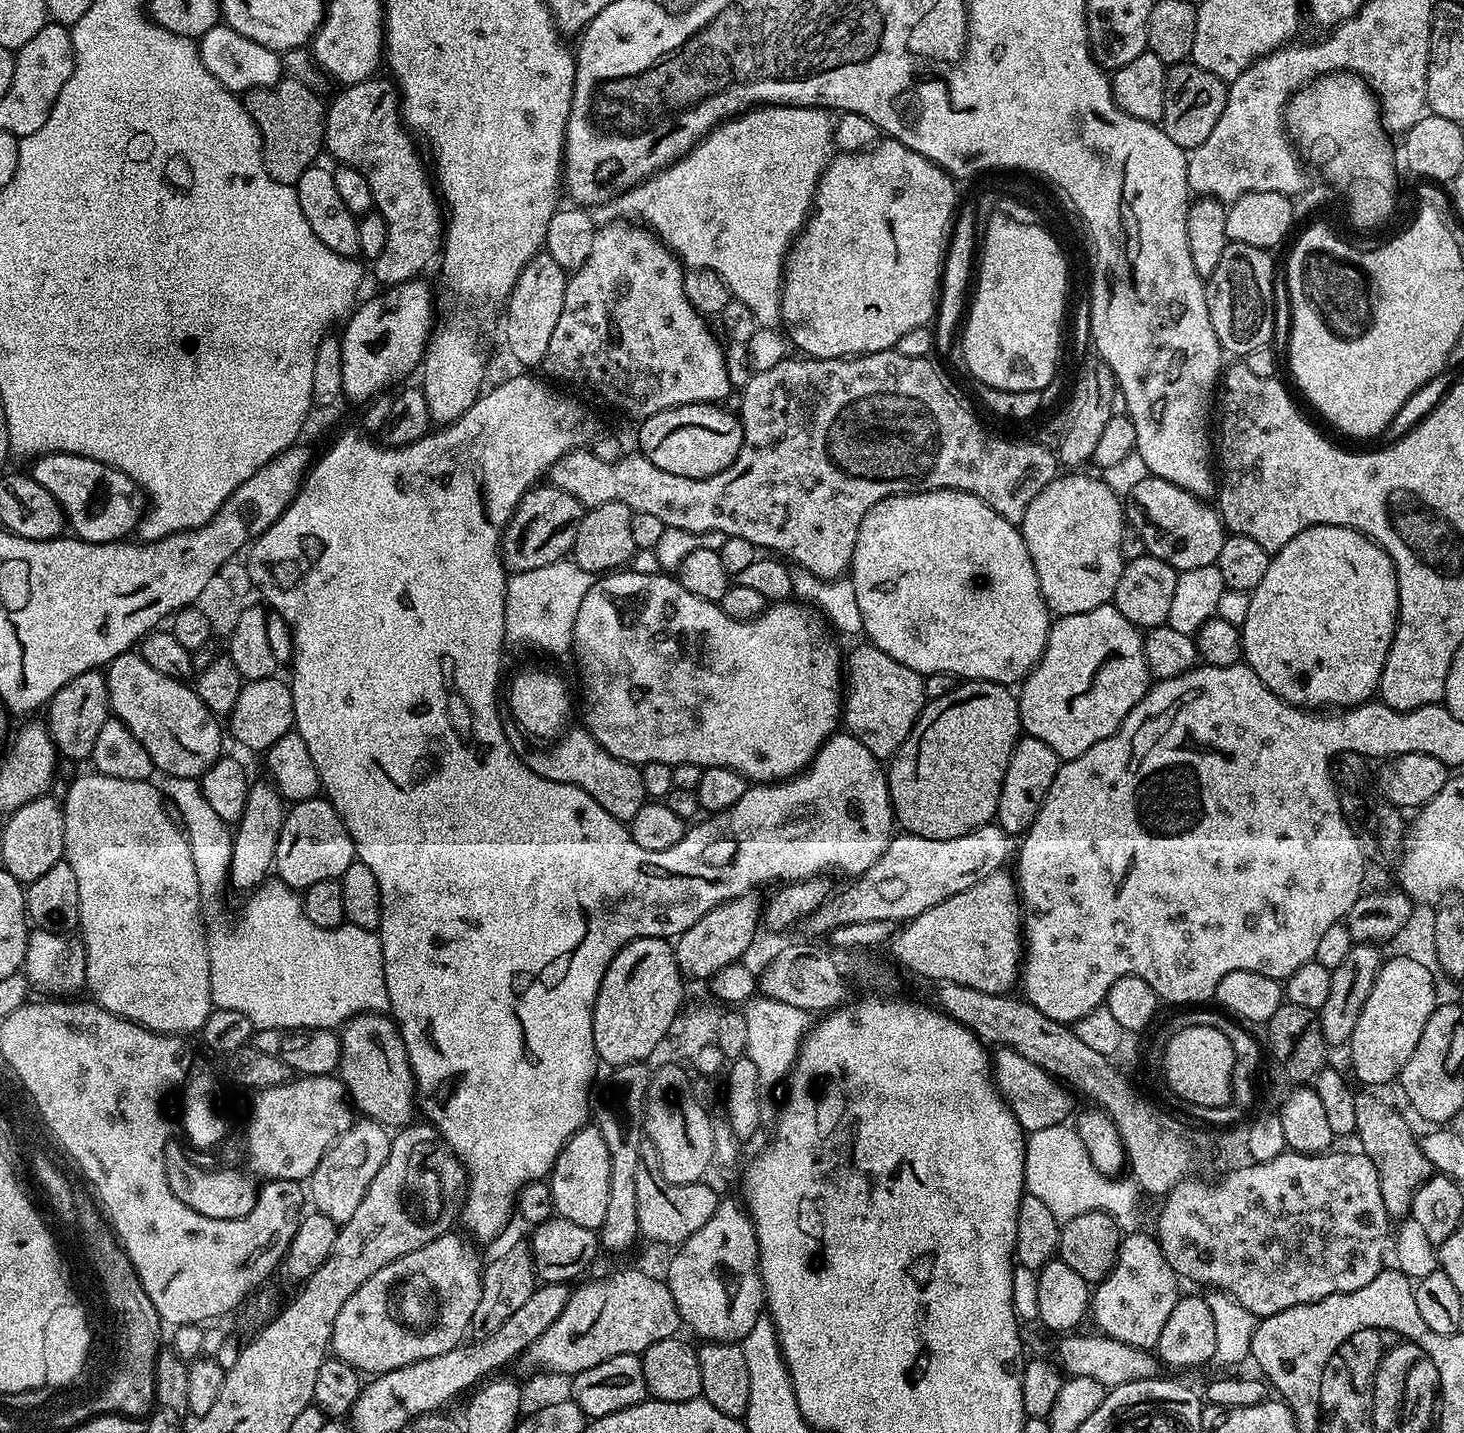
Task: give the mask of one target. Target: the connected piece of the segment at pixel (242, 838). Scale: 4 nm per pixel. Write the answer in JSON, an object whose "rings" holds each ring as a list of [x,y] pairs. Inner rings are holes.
{"rings":[[[270,782],[264,784],[249,783],[246,794],[246,806],[239,824],[235,825],[232,837],[232,857],[228,867],[231,887],[236,887],[243,894],[251,893],[269,879],[276,862],[278,838],[282,834],[286,801],[280,791]]]}

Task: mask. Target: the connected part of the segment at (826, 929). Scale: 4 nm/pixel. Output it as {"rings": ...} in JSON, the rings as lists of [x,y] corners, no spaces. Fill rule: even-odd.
{"rings":[[[995,822],[982,826],[976,832],[962,834],[962,838],[935,840],[907,834],[893,835],[882,858],[857,877],[845,892],[837,891],[822,906],[818,906],[818,910],[811,912],[803,921],[802,928],[812,935],[809,937],[820,938],[816,936],[823,932],[824,935],[831,933],[833,928],[850,922],[913,920],[918,914],[930,910],[930,906],[938,906],[938,902],[946,902],[946,898],[954,898],[954,894],[970,890],[974,882],[982,882],[982,878],[991,872],[1001,871],[1008,856],[1008,844],[1010,837]]]}

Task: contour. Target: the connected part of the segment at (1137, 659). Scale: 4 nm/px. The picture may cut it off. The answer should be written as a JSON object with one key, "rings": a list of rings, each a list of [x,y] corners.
{"rings":[[[1115,603],[1086,610],[1086,614],[1062,616],[1049,627],[1044,652],[1022,681],[1020,727],[1046,742],[1061,761],[1073,760],[1086,754],[1094,742],[1117,732],[1149,687],[1141,629],[1131,624]]]}

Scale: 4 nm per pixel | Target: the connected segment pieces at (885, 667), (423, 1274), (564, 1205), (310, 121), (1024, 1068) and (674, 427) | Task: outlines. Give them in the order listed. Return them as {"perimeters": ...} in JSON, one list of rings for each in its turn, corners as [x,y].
{"perimeters":[[[[863,642],[846,656],[846,691],[842,696],[842,724],[847,735],[858,738],[870,754],[884,762],[896,755],[906,742],[924,709],[924,676],[894,662],[890,654],[878,650],[870,642]]],[[[455,1231],[448,1232],[434,1242],[390,1262],[390,1266],[382,1266],[378,1274],[366,1278],[366,1282],[362,1282],[362,1286],[346,1298],[338,1318],[334,1318],[331,1355],[354,1366],[361,1374],[379,1374],[410,1366],[422,1358],[434,1358],[434,1354],[446,1354],[446,1350],[457,1347],[465,1339],[464,1331],[469,1331],[483,1282],[482,1261],[476,1257],[477,1245],[463,1235],[456,1235]]],[[[585,1126],[570,1137],[551,1170],[550,1187],[556,1216],[578,1222],[578,1226],[600,1229],[606,1218],[606,1201],[610,1198],[610,1150],[606,1150],[606,1138],[602,1138],[599,1128]]],[[[282,78],[268,88],[252,88],[243,97],[264,143],[266,174],[274,182],[295,186],[306,169],[317,163],[316,155],[324,148],[326,104],[316,96],[301,80]]],[[[1001,1047],[995,1049],[990,1060],[990,1075],[996,1082],[1000,1097],[1008,1103],[1025,1133],[1031,1134],[1038,1130],[1046,1130],[1050,1126],[1058,1126],[1073,1115],[1073,1093],[1055,1076],[1042,1070],[1042,1066],[1034,1066],[1030,1058],[1022,1058],[1022,1054],[1014,1050]]],[[[716,402],[683,404],[667,408],[647,417],[640,428],[639,451],[654,466],[670,470],[670,474],[682,474],[684,480],[705,480],[718,474],[734,462],[744,441],[744,427],[735,411],[727,412]]]]}

